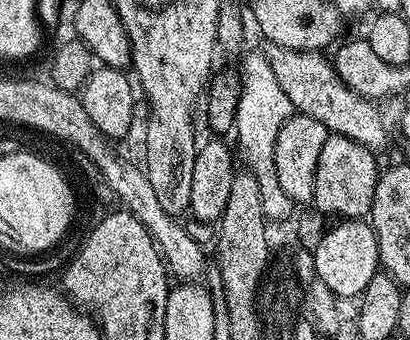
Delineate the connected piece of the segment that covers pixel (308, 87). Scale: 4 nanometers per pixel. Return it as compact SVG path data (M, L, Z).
M265 38L260 40L260 52L266 55L269 62L269 68L273 72L273 77L279 80L279 85L286 91L287 97L291 99L294 110L304 117L319 119L330 132L344 135L344 137L355 139L363 146L367 146L374 153L380 152L387 143L387 127L380 115L375 109L374 102L368 98L359 96L355 90L349 88L342 77L337 73L332 62L325 55L317 51L287 49L279 47L277 44Z

